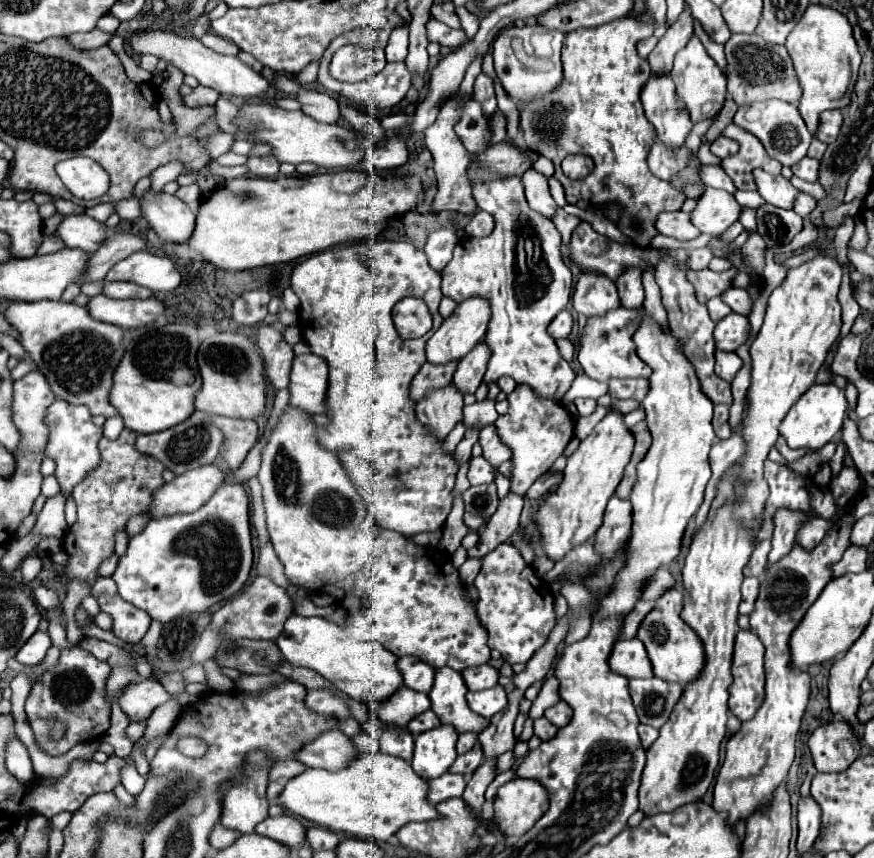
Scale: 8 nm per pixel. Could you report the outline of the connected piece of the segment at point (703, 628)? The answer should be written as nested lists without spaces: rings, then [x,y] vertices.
[[[816,257],[796,269],[790,269],[786,279],[772,291],[768,299],[768,309],[764,317],[764,325],[756,339],[750,345],[750,357],[752,357],[752,379],[750,387],[746,391],[746,409],[742,415],[742,439],[746,443],[744,455],[736,461],[740,467],[740,473],[734,481],[734,495],[730,495],[724,505],[716,511],[712,519],[706,519],[702,529],[694,535],[690,543],[690,551],[686,555],[686,563],[682,569],[684,579],[684,611],[682,619],[698,633],[698,637],[704,643],[706,651],[706,667],[698,681],[684,687],[682,699],[676,703],[670,721],[666,727],[662,727],[660,737],[650,745],[646,751],[648,761],[642,771],[642,781],[638,789],[638,801],[644,807],[644,815],[656,815],[656,813],[672,813],[678,807],[686,803],[700,801],[702,795],[708,791],[710,783],[714,781],[714,771],[720,763],[720,743],[726,735],[726,719],[728,719],[728,687],[732,683],[730,665],[732,665],[732,647],[734,637],[738,631],[738,605],[740,605],[740,583],[744,579],[742,569],[754,551],[758,527],[762,525],[764,505],[768,499],[768,485],[764,479],[764,463],[768,459],[770,449],[776,445],[776,439],[780,437],[778,425],[790,411],[790,407],[814,385],[816,375],[820,367],[824,365],[824,359],[828,355],[830,345],[840,333],[840,305],[838,305],[838,287],[842,281],[842,267],[836,259],[830,257]]]

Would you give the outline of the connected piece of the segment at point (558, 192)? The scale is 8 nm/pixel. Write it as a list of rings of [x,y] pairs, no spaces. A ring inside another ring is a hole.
[[[550,177],[550,191],[552,191],[552,197],[554,197],[554,201],[558,203],[558,207],[564,207],[566,205],[566,199],[564,199],[564,189],[562,189],[562,185],[558,183],[558,179],[554,179],[554,177]]]

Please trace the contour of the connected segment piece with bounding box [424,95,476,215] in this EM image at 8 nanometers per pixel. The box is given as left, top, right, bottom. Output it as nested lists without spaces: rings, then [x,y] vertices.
[[[454,95],[444,107],[442,111],[438,113],[438,119],[434,125],[430,125],[426,129],[426,147],[430,149],[432,157],[434,157],[434,171],[436,171],[436,177],[438,177],[438,191],[436,191],[436,197],[432,201],[432,211],[438,213],[438,211],[458,211],[458,213],[472,213],[476,203],[472,199],[472,189],[466,187],[466,167],[468,167],[468,151],[464,149],[464,145],[460,143],[460,139],[454,135],[454,121],[458,121],[458,111],[456,111],[456,103],[460,103],[460,97]]]

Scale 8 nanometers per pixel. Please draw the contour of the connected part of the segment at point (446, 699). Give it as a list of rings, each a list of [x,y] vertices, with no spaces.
[[[450,667],[438,669],[438,679],[434,679],[434,687],[430,691],[432,711],[438,715],[440,723],[452,725],[456,733],[472,731],[480,735],[490,721],[482,715],[476,715],[466,701],[468,687],[458,671],[450,671]]]

